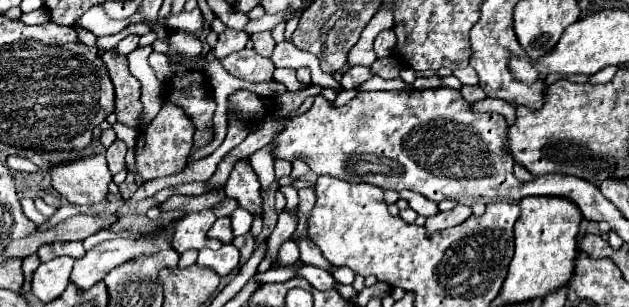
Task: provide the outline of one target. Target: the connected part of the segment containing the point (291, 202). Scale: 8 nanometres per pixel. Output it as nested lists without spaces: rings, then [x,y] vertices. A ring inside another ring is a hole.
[[[292,185],[280,187],[280,191],[282,191],[284,197],[286,197],[286,209],[288,209],[290,213],[298,213],[298,191],[296,191]]]

